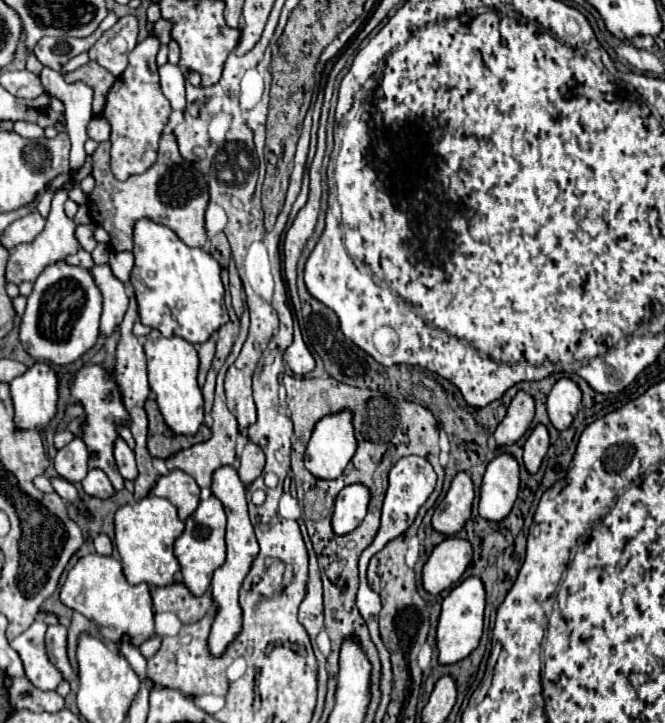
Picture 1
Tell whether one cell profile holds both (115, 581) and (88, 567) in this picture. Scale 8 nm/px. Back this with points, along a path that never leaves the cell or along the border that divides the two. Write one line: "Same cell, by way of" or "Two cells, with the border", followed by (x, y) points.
Same cell, by way of (99, 582)

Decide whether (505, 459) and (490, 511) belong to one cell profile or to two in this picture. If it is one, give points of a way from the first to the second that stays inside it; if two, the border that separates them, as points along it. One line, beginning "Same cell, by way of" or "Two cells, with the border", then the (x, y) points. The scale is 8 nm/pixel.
Same cell, by way of (494, 483)

